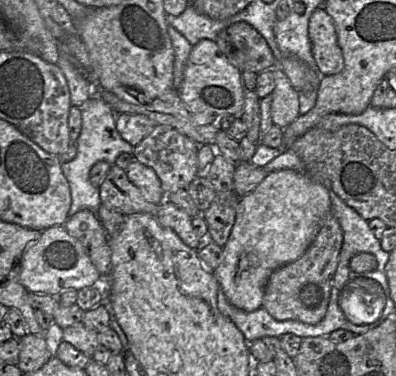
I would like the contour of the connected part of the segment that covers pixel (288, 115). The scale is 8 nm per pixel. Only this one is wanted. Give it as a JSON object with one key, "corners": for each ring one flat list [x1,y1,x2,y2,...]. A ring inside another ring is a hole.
{"corners":[[278,66,274,67,275,88,271,93,271,118,273,124,286,128,299,114,299,92]]}

